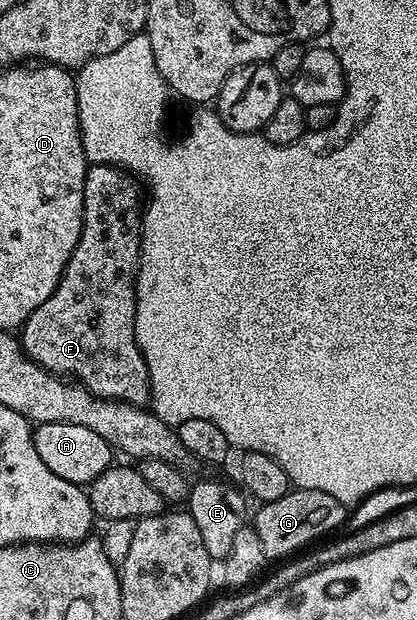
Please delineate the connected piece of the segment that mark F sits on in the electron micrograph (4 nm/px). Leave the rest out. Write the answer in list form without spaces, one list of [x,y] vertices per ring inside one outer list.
[[[89,165],[78,244],[58,288],[24,321],[18,341],[25,354],[51,374],[79,382],[98,398],[147,407],[152,385],[134,336],[141,225],[141,183],[118,166]]]

